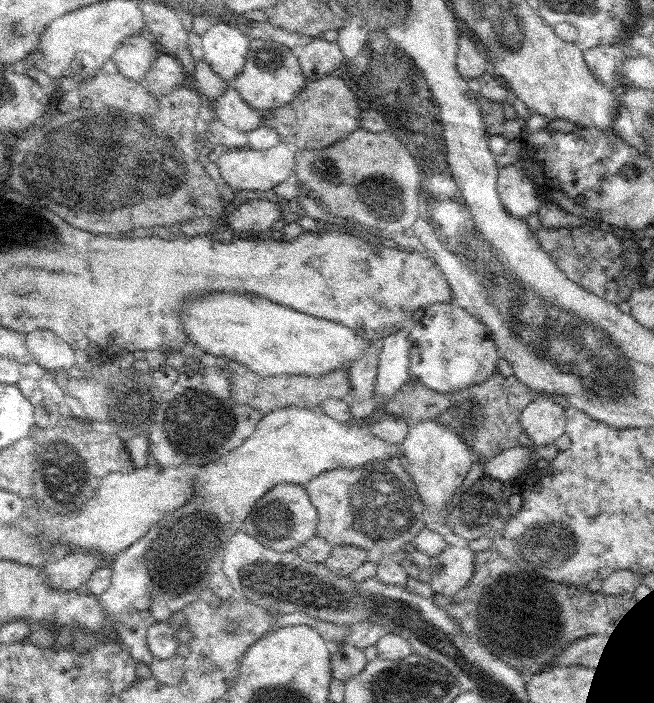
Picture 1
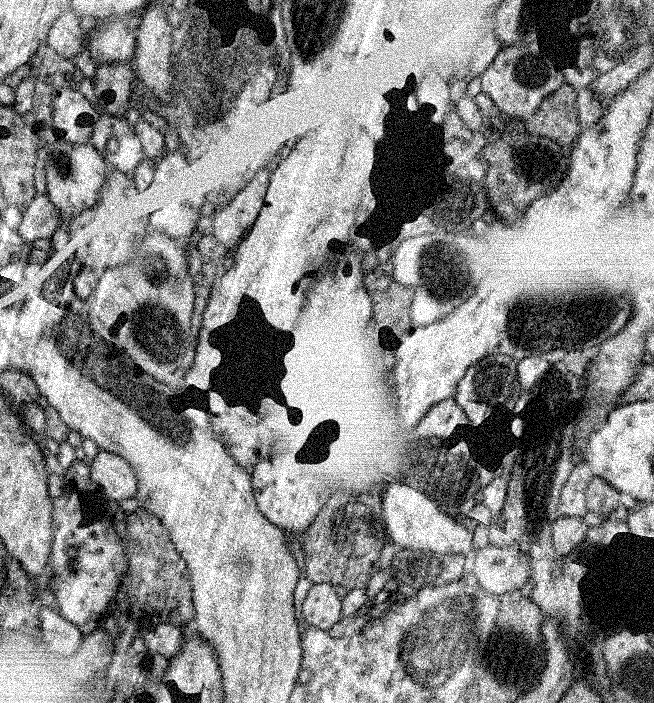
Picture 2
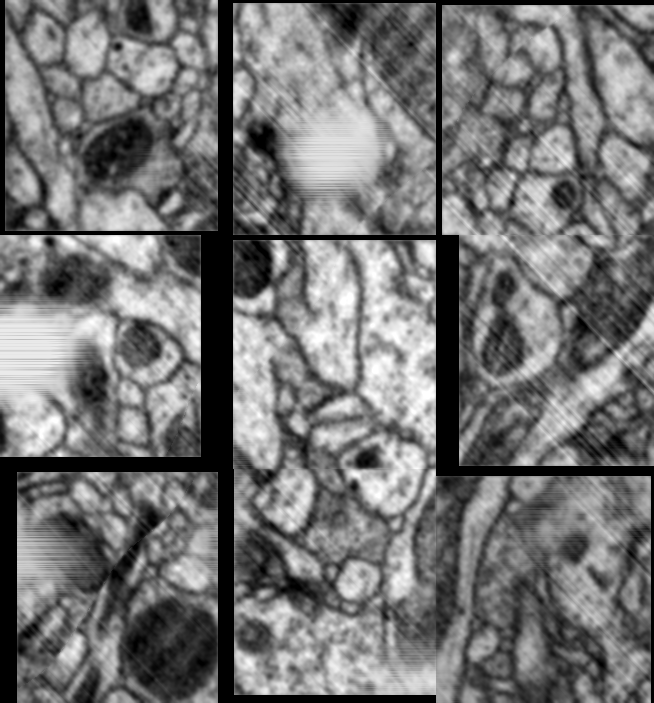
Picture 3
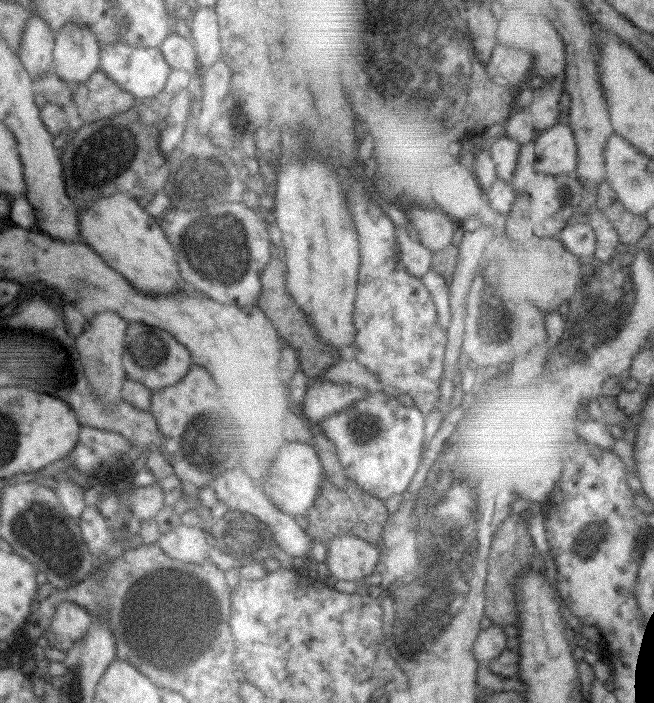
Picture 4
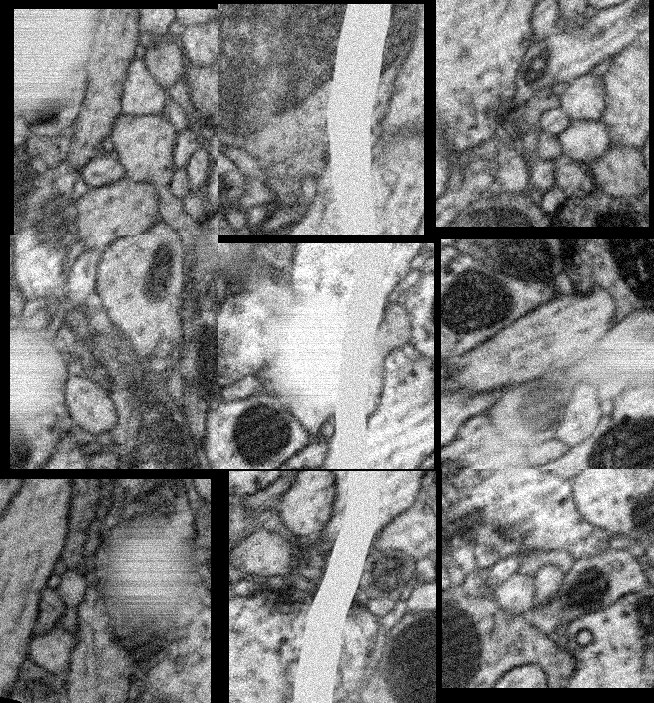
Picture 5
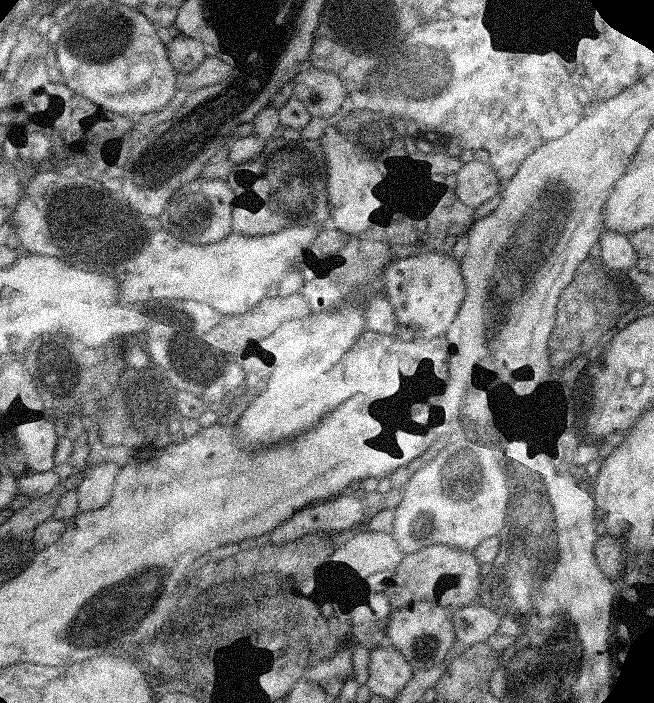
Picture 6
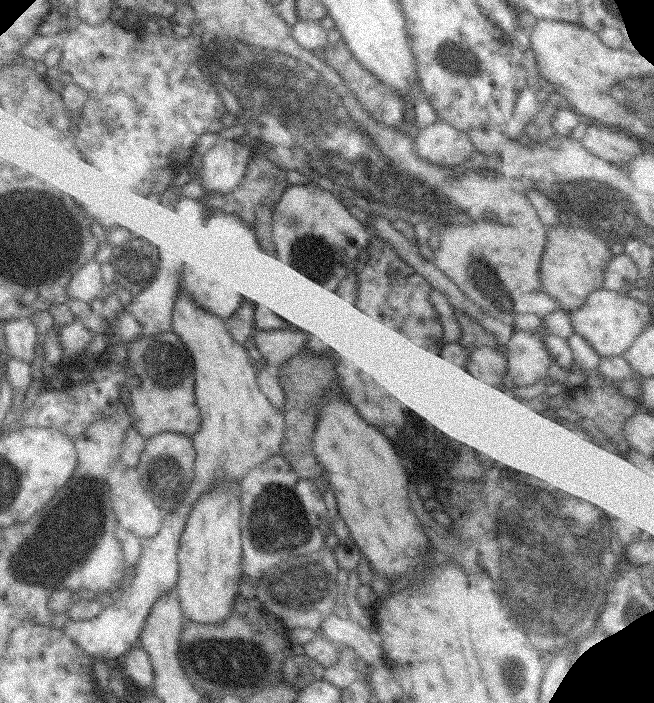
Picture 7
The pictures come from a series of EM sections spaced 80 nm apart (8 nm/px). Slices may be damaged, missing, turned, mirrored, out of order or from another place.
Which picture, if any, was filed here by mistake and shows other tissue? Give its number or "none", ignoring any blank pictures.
none

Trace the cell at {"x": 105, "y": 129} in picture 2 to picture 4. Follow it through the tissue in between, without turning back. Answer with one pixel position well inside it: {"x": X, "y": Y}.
{"x": 503, "y": 151}

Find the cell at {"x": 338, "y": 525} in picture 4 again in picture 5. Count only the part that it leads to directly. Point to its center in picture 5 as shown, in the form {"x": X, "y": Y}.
{"x": 235, "y": 523}

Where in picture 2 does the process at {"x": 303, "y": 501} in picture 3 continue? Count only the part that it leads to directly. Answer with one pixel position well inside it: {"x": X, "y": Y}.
{"x": 412, "y": 521}

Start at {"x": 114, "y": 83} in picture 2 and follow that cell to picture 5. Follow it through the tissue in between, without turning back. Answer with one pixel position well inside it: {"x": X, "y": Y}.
{"x": 203, "y": 43}

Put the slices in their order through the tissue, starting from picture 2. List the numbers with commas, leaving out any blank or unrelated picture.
2, 6, 1, 3, 4, 7, 5

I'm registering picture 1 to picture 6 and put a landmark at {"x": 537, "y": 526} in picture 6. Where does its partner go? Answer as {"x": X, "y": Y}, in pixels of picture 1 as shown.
{"x": 423, "y": 118}

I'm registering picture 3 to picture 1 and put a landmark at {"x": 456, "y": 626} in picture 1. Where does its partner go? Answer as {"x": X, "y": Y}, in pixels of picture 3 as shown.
{"x": 137, "y": 597}

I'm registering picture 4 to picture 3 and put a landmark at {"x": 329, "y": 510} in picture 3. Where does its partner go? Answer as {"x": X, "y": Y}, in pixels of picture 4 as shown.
{"x": 325, "y": 490}

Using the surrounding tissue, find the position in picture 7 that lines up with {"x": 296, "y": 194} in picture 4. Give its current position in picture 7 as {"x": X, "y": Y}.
{"x": 370, "y": 525}

